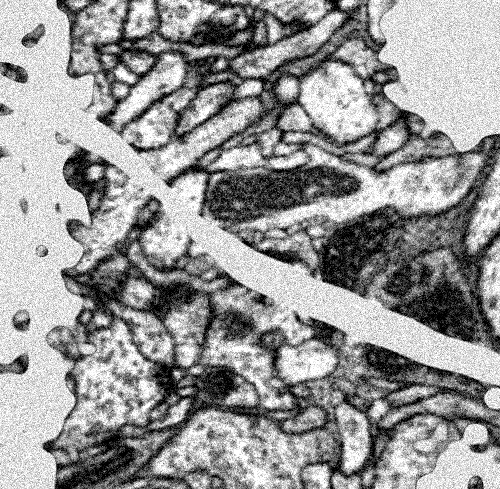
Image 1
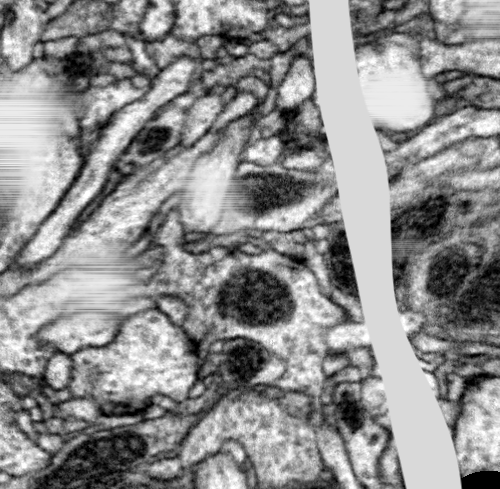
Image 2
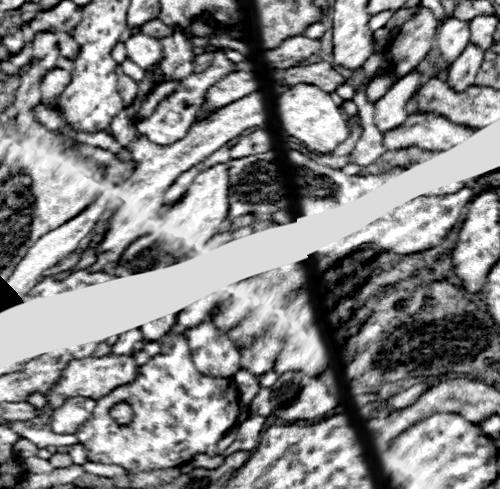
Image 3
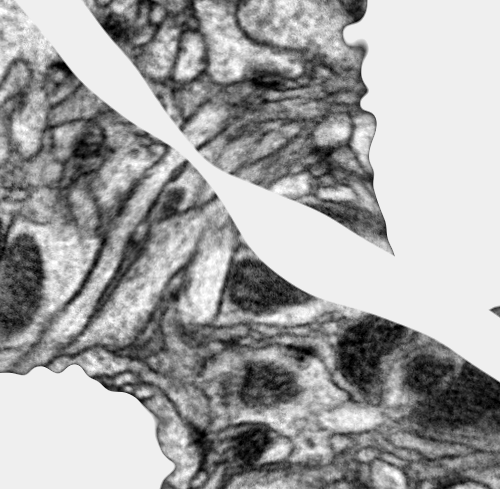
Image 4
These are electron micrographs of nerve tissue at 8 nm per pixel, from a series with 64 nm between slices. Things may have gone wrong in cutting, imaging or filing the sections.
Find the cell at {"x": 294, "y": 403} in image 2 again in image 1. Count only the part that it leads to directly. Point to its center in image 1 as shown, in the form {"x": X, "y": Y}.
{"x": 313, "y": 417}

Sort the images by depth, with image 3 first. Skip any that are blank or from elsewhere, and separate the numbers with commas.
3, 1, 4, 2

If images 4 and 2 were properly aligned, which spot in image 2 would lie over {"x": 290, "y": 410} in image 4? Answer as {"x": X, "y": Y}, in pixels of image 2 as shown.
{"x": 281, "y": 330}

